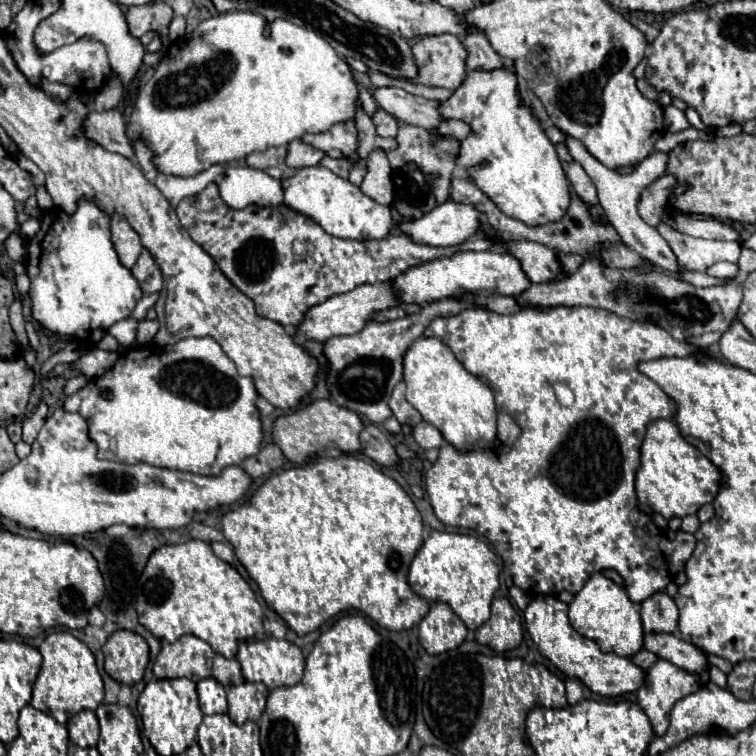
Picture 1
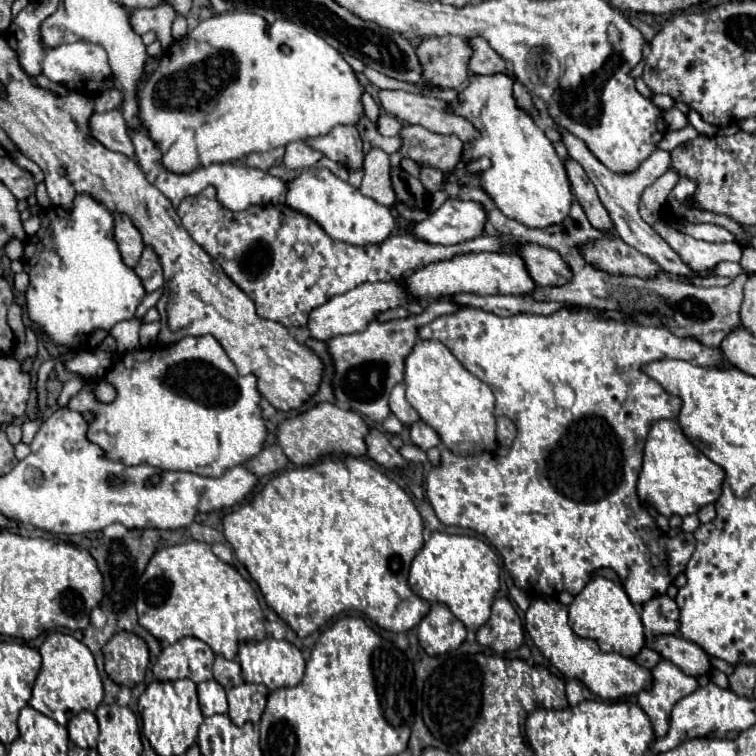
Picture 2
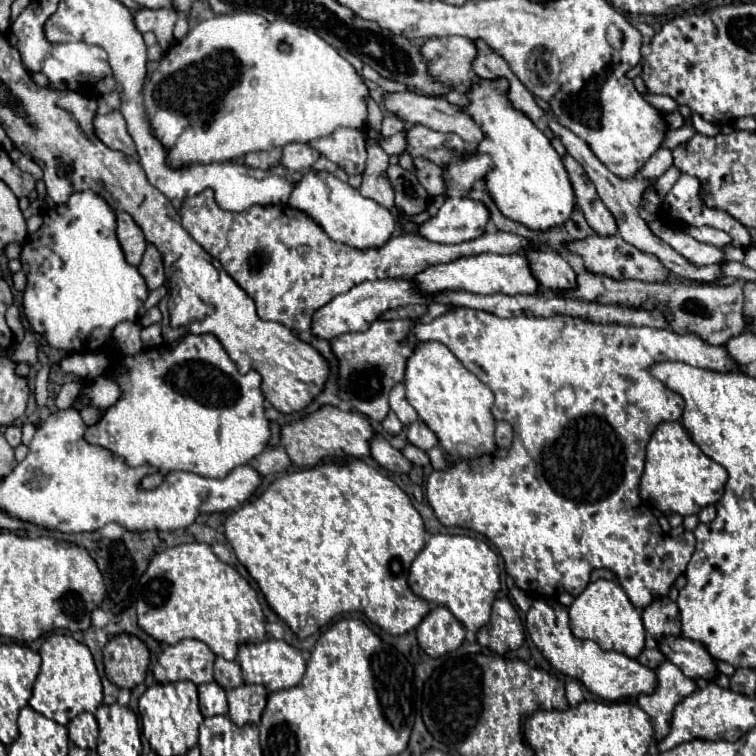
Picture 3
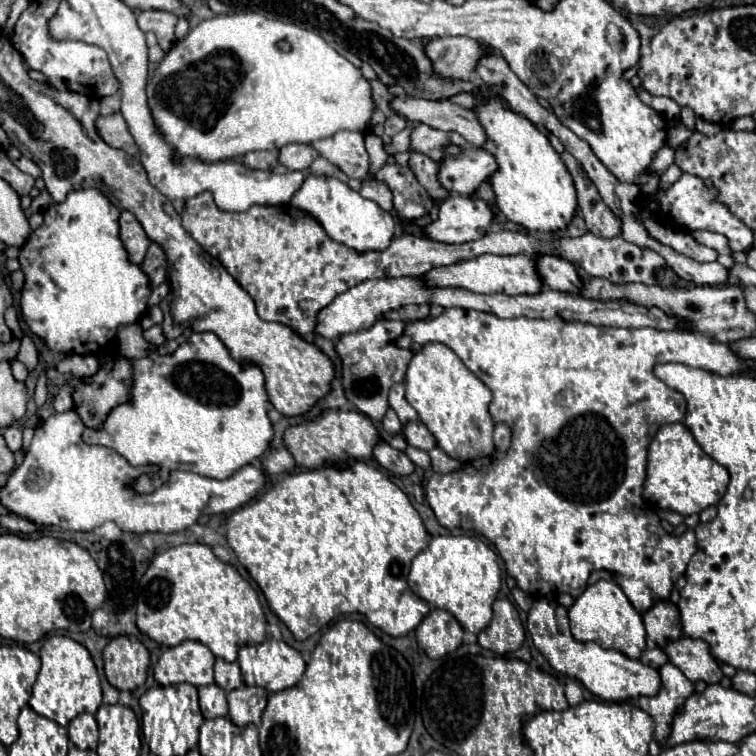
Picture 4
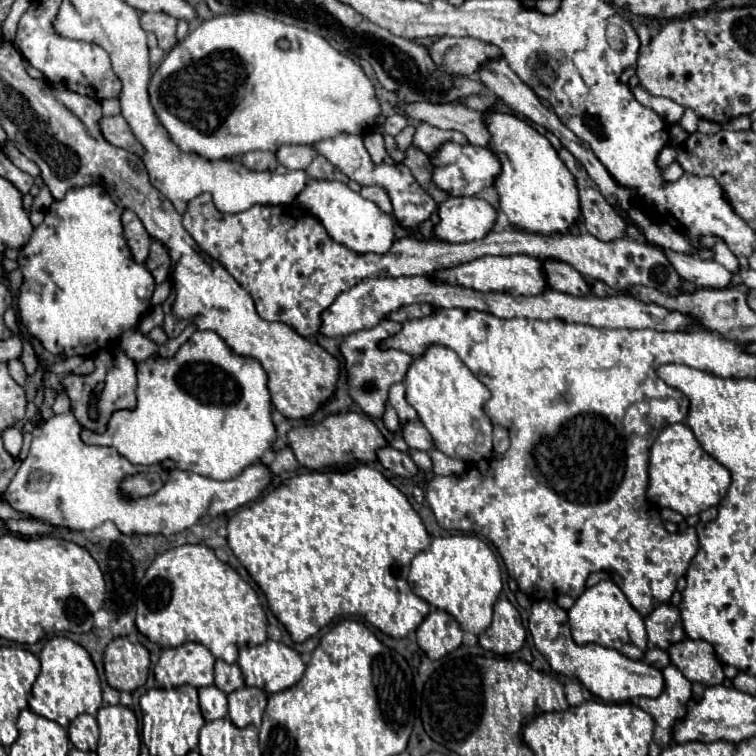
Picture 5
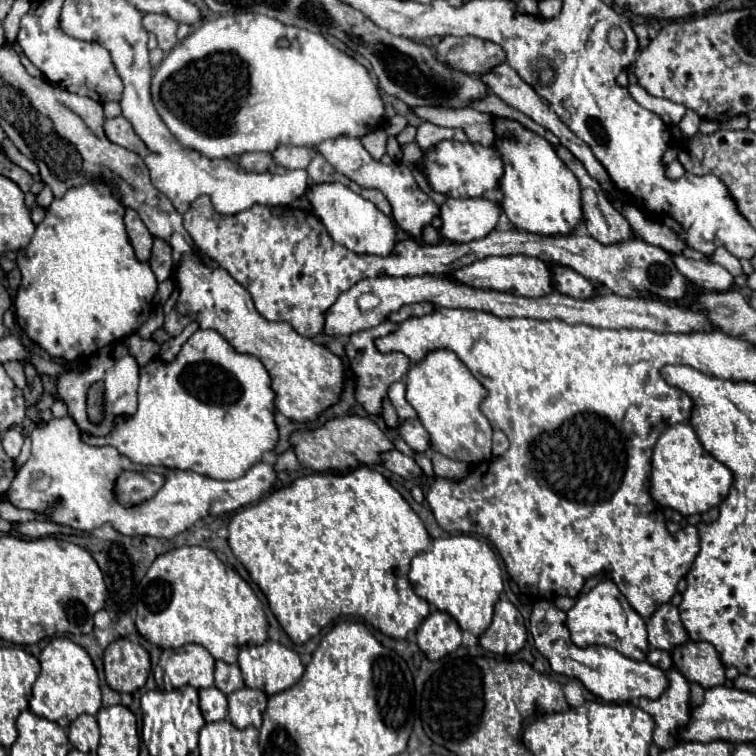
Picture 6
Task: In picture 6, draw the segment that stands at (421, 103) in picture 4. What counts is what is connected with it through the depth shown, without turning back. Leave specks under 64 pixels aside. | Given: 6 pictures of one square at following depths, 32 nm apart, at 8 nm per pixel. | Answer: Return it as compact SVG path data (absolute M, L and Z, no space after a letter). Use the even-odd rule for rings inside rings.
M416 106L412 108L412 112L430 124L464 130L472 144L484 146L494 144L490 114L482 114L472 108L442 108L442 106Z

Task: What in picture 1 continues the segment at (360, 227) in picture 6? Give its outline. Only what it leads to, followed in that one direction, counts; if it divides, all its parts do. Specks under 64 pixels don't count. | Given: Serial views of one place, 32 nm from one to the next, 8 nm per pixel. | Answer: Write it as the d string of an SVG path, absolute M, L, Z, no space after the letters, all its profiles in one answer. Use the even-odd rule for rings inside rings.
M306 166L300 168L290 178L282 178L284 204L292 210L312 218L318 222L328 234L344 240L372 240L384 238L392 228L392 216L388 206L380 206L372 198L368 198L360 186L350 180L340 178L332 170L324 166Z

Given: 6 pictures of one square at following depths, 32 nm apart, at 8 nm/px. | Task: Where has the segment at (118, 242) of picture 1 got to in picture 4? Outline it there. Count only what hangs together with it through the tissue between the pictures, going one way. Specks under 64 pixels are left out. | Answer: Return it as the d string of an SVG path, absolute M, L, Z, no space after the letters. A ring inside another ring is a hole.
M126 210L120 212L120 238L122 238L124 248L128 252L128 260L132 264L140 264L144 260L144 254L146 254L150 240L146 238L138 220Z

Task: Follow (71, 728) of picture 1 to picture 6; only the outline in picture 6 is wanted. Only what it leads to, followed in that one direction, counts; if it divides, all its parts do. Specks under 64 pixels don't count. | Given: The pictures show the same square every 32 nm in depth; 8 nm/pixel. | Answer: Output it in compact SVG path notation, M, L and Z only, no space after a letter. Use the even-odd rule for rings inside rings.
M83 714L70 724L69 742L80 752L96 752L100 740L100 731L95 716Z

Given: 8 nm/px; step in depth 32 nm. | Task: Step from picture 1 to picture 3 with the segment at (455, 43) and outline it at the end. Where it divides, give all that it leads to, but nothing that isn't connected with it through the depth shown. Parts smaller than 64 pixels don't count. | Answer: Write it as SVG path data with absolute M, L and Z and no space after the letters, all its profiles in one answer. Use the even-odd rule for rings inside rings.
M430 38L420 46L420 54L428 64L428 74L436 82L464 90L464 84L468 84L470 64L476 56L476 48L470 38Z

